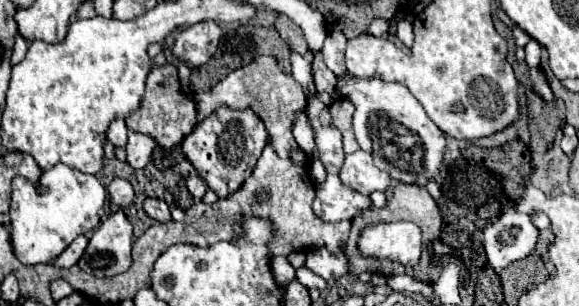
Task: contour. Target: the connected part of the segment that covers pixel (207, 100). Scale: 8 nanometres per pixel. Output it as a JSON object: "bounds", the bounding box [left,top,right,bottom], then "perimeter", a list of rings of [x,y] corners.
{"bounds":[192,55,308,163],"perimeter":[[[260,55],[250,65],[232,71],[212,91],[200,93],[200,95],[192,95],[192,97],[194,97],[196,105],[198,105],[198,121],[204,121],[220,105],[228,105],[232,109],[252,107],[254,113],[266,123],[266,129],[270,133],[270,143],[274,145],[276,153],[280,157],[292,159],[292,163],[308,163],[306,151],[298,147],[298,143],[296,143],[296,139],[292,135],[296,113],[302,113],[306,109],[306,95],[302,91],[302,85],[294,79],[294,75],[292,73],[284,73],[278,67],[278,59],[276,57]]]}

